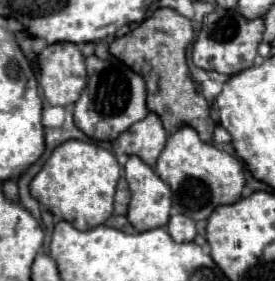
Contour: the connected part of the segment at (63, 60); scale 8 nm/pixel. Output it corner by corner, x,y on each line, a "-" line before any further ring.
53,43
39,53
39,85
49,105
73,105
87,85
83,55
75,43

